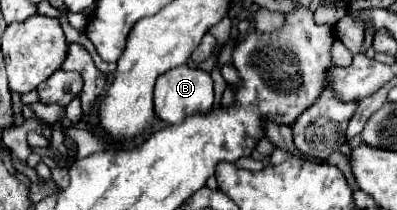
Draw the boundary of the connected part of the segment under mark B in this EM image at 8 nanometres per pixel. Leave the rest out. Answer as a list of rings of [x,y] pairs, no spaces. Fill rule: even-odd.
[[[180,65],[174,67],[166,73],[162,73],[156,79],[156,89],[154,89],[154,111],[156,115],[168,123],[168,125],[176,125],[182,123],[186,117],[194,115],[194,113],[210,113],[214,103],[214,89],[212,89],[212,77],[208,71],[200,69],[200,67],[188,67],[188,65]]]

